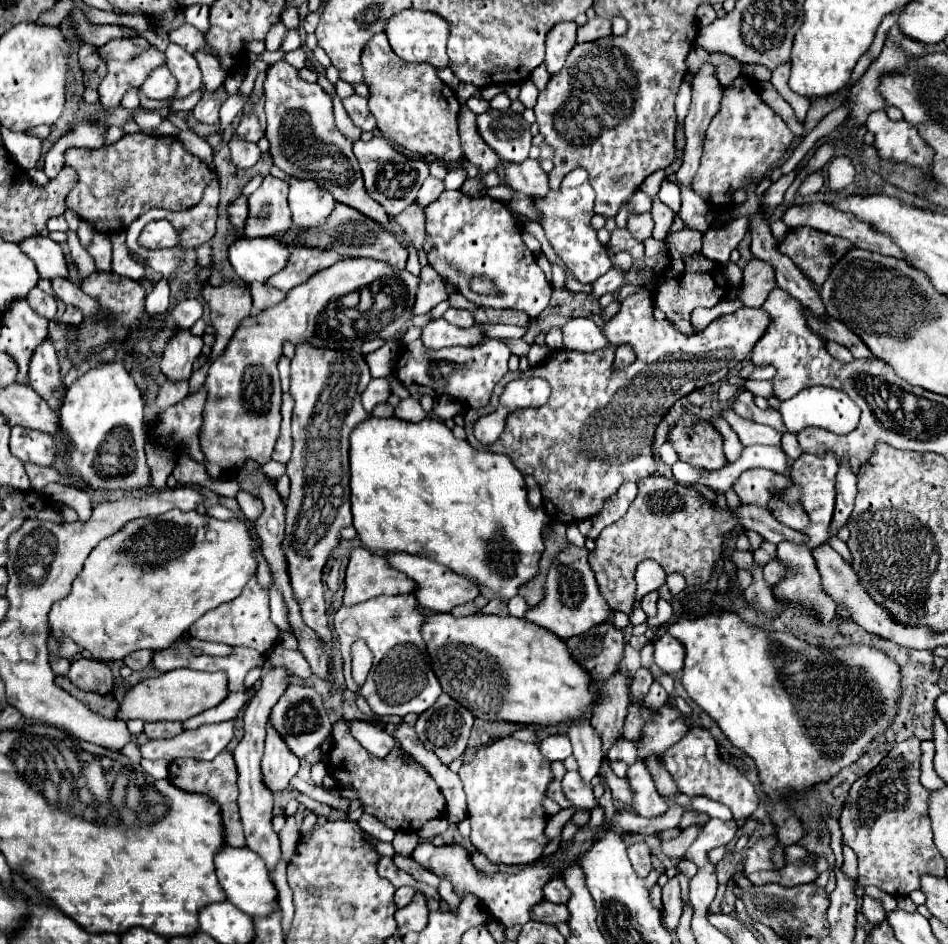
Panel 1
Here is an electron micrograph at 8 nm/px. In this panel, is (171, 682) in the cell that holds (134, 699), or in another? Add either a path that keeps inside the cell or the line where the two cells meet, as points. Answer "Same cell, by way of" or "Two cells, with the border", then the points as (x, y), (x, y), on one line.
Same cell, by way of (157, 696)

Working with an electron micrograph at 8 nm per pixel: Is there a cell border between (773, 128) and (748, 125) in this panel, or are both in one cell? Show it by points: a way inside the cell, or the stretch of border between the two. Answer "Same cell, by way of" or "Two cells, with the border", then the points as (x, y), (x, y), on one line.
Same cell, by way of (761, 130)

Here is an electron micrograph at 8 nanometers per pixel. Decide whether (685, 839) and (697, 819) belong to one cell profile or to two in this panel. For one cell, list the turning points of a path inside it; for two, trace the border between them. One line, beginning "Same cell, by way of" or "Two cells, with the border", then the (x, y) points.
Two cells, with the border (683, 830), (686, 830), (691, 826), (702, 827)

